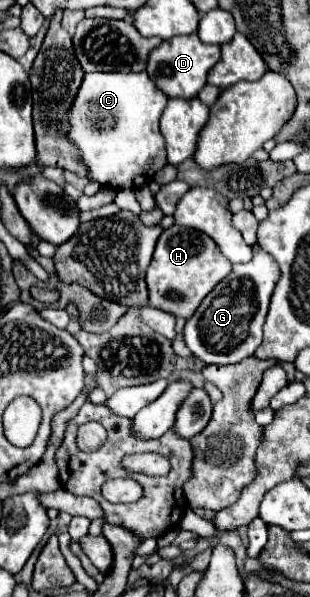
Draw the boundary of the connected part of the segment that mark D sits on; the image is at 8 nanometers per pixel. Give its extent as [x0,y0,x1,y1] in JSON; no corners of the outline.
[148,34,220,98]

